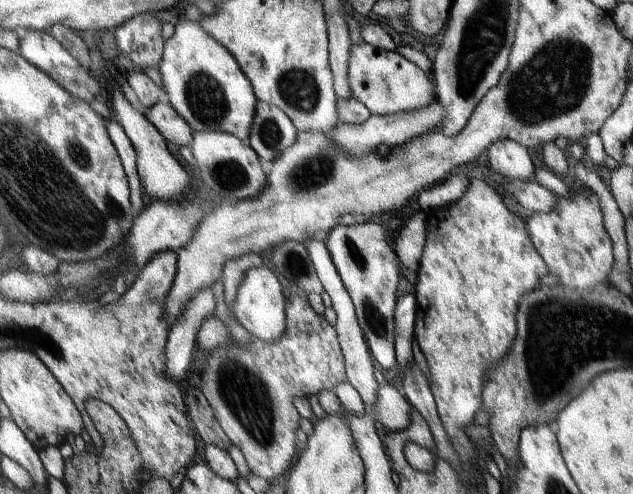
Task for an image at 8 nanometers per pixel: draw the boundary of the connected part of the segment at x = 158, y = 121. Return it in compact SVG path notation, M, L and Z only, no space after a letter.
M158 102L154 107L147 108L144 114L167 142L190 147L194 132L170 103Z

